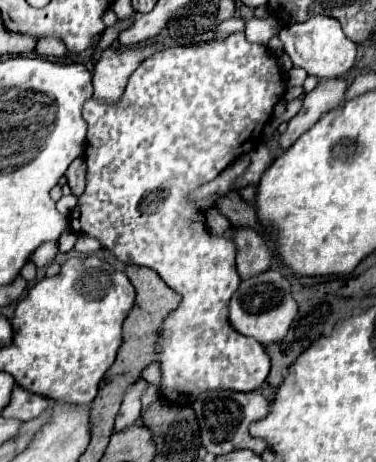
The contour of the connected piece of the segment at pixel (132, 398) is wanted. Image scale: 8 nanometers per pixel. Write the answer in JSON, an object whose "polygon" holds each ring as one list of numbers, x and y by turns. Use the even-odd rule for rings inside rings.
{"polygon":[[140,379,138,383,134,383,134,385,128,389,128,393,126,393,124,401,122,401,120,413,118,413,118,417,116,417,116,431,122,431,124,427,134,425,134,423,140,419,140,409,142,409,140,399,142,399,146,387,148,387,148,383]]}

